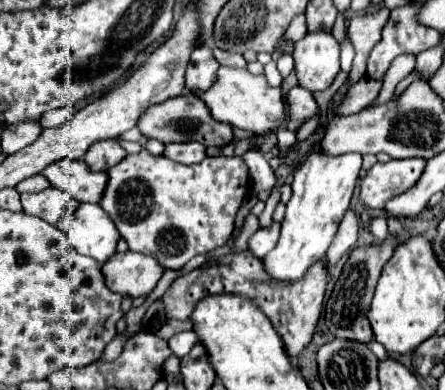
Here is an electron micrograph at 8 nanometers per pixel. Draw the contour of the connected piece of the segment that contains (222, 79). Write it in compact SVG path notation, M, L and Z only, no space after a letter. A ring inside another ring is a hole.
M222 66L218 70L218 82L210 90L206 90L206 92L202 92L198 96L206 102L206 106L210 108L210 112L212 112L212 116L216 120L226 122L226 124L230 124L234 128L252 132L252 134L270 134L270 132L274 132L276 128L280 128L288 120L288 102L286 102L286 96L282 94L282 88L270 86L264 76L254 76L246 68L238 70L238 68L226 68L226 66Z

